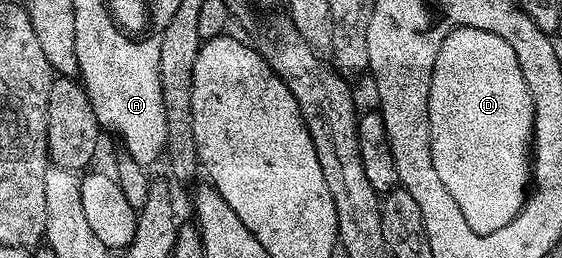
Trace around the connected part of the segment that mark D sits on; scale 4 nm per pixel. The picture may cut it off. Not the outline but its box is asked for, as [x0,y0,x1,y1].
[428,27,534,234]

